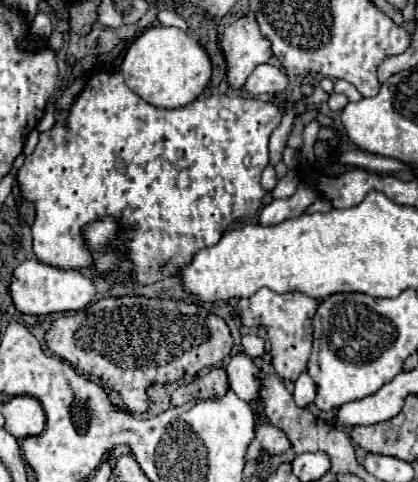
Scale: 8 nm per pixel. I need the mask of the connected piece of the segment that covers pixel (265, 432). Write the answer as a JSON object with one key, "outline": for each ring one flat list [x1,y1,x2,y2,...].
{"outline":[[265,422,257,428,255,440,253,440,253,444,249,446,249,452,247,452,247,462,255,464,263,452,273,456,273,454,283,454,289,448,291,448,291,442,287,440,287,436,279,428,275,428,273,424]]}

